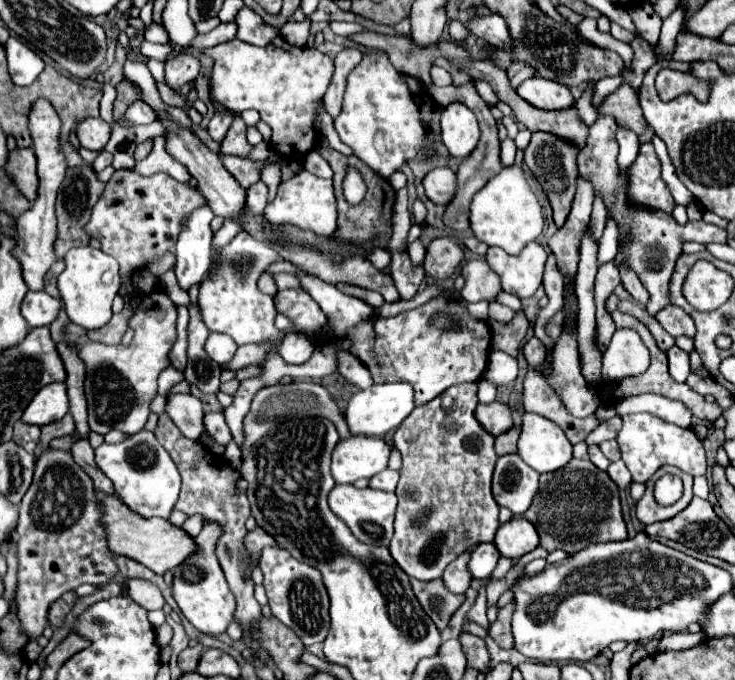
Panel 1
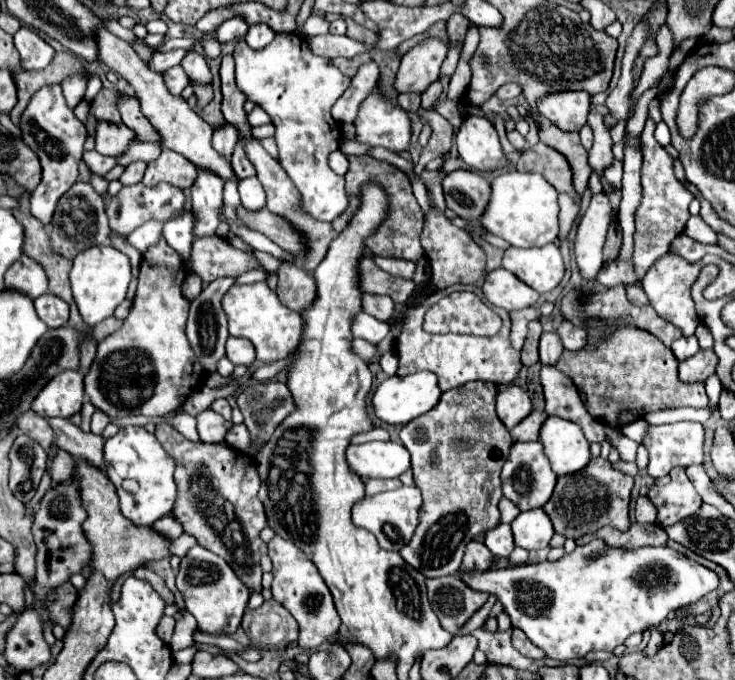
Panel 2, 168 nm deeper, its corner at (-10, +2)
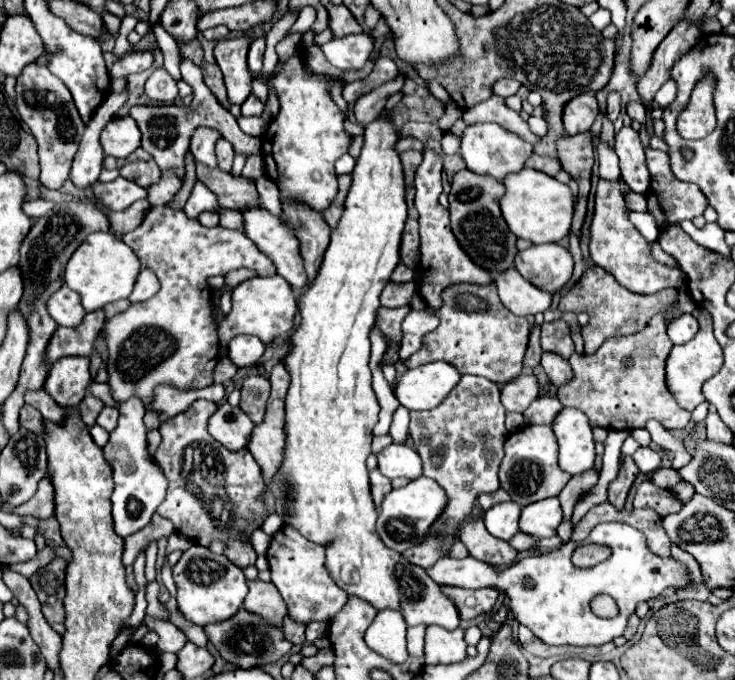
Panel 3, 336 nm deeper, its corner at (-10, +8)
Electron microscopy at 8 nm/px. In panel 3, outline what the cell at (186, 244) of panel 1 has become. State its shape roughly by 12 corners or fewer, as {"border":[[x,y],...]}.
{"border":[[195,128],[191,154],[195,160],[217,168],[215,144],[219,130]]}

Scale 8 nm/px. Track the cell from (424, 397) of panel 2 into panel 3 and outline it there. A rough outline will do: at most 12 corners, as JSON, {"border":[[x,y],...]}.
{"border":[[429,362],[407,370],[395,396],[407,410],[431,410],[461,374]]}

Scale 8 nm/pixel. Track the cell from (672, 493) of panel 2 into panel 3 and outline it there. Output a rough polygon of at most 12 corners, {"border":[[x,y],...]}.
{"border":[[679,482],[671,492],[685,504],[693,494],[693,486]]}

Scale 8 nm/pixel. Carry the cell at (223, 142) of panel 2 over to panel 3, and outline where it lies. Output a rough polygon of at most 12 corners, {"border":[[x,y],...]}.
{"border":[[225,138],[219,140],[219,170],[231,172],[235,152]]}

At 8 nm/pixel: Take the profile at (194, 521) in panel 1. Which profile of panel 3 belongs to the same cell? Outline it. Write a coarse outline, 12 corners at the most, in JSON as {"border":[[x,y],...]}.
{"border":[[179,533],[168,537],[166,554],[185,551],[192,541]]}

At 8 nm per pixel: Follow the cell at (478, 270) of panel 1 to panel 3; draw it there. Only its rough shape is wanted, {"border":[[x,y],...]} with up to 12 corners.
{"border":[[515,268],[495,282],[503,306],[535,316],[551,294],[535,288]]}

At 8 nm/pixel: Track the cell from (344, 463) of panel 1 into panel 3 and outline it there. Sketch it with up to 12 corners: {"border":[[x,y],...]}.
{"border":[[391,444],[379,456],[387,478],[423,476],[415,448]]}

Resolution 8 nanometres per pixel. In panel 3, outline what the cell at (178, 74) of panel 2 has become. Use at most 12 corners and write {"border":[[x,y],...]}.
{"border":[[165,68],[145,82],[145,94],[159,106],[179,90]]}

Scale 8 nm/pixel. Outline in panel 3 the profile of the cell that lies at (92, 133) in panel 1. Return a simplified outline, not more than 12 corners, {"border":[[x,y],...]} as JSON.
{"border":[[131,116],[113,118],[101,132],[107,156],[127,158],[141,146]]}

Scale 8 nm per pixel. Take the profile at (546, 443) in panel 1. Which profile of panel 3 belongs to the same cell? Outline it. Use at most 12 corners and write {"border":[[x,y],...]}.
{"border":[[563,408],[553,422],[559,468],[571,476],[593,468],[589,418]]}

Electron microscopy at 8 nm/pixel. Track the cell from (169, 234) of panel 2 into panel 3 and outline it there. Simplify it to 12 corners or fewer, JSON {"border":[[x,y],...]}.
{"border":[[195,182],[183,212],[197,218],[201,212],[217,212],[215,194]]}

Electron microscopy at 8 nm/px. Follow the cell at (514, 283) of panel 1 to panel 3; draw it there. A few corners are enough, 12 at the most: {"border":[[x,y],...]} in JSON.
{"border":[[561,244],[531,246],[515,268],[537,288],[557,292],[573,276]]}

